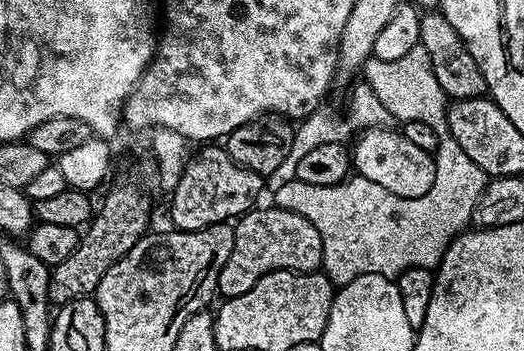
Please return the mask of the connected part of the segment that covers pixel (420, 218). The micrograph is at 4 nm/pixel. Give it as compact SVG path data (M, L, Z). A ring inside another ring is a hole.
M450 134L444 135L440 139L439 146L435 149L433 155L435 157L435 177L433 178L433 186L424 196L400 200L398 196L389 194L389 190L385 190L384 188L376 188L374 186L362 186L363 188L358 188L357 185L351 183L348 183L346 186L336 186L333 188L314 188L313 186L309 186L309 182L301 182L295 179L291 182L285 182L285 186L274 189L273 195L275 195L275 200L273 200L273 204L277 208L293 210L293 214L301 214L301 218L309 218L309 222L313 222L313 227L317 230L317 234L321 234L321 254L323 255L321 271L336 286L353 282L353 278L357 278L361 274L381 274L382 276L395 278L406 268L429 268L435 270L438 269L439 264L443 261L443 255L445 254L445 250L451 245L451 241L471 224L471 215L477 206L479 195L483 193L483 188L487 185L489 177L486 172L481 170L481 166L477 166L477 162L473 162L473 158L469 158L469 154L465 154L465 150L461 150L461 146L457 146L457 142Z

